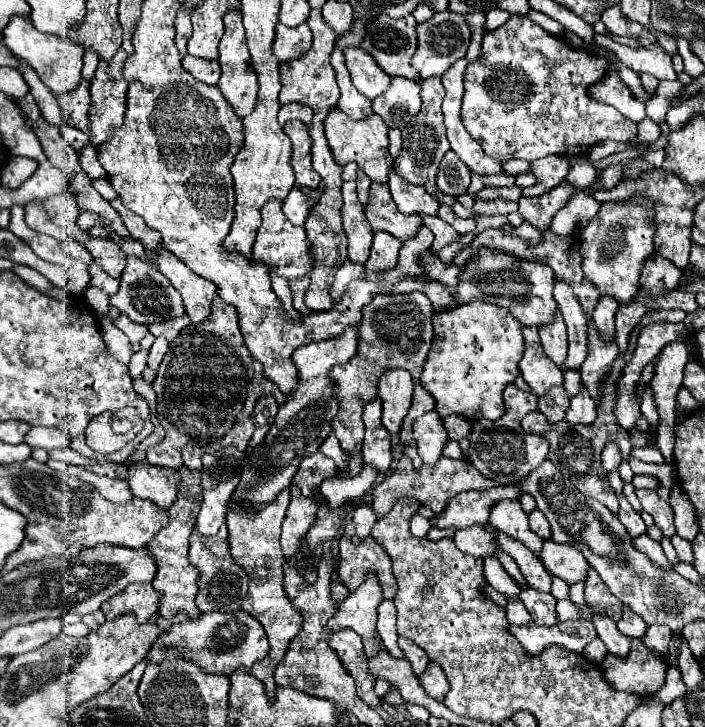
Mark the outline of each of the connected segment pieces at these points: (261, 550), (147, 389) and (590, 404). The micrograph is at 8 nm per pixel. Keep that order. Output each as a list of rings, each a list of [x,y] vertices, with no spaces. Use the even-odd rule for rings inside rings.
[[[285,488],[279,494],[279,498],[261,512],[247,514],[243,510],[231,510],[227,514],[231,554],[233,554],[235,562],[239,566],[243,566],[245,572],[249,574],[249,594],[247,594],[247,602],[245,602],[243,610],[249,612],[251,616],[255,616],[263,624],[267,638],[269,638],[269,646],[271,646],[271,650],[263,658],[263,662],[255,664],[249,672],[265,684],[265,690],[271,700],[275,698],[275,688],[277,688],[275,680],[273,680],[273,670],[279,664],[279,660],[285,656],[291,638],[297,636],[301,630],[301,616],[293,608],[293,604],[289,602],[287,594],[283,590],[283,570],[281,568],[283,568],[285,556],[279,546],[279,536],[281,536],[281,524],[283,524],[287,506],[289,506],[289,488]]]
[[[137,378],[137,380],[135,380],[135,392],[137,392],[139,396],[143,396],[143,398],[149,402],[149,406],[155,406],[155,392],[153,392],[151,384],[147,384],[143,378]]]
[[[581,384],[581,390],[575,396],[571,396],[571,404],[569,410],[565,412],[565,420],[571,424],[591,424],[595,416],[597,416],[595,402],[589,396],[585,384]]]

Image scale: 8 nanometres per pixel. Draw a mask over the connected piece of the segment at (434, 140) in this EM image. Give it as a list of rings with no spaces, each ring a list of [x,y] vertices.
[[[429,78],[429,80],[421,80],[421,100],[423,100],[423,108],[421,112],[417,112],[411,118],[411,124],[403,128],[403,148],[401,154],[397,156],[393,168],[399,176],[403,176],[405,180],[409,180],[411,184],[421,184],[427,188],[429,194],[437,194],[441,204],[449,204],[451,208],[457,206],[457,200],[453,196],[447,194],[439,194],[437,192],[437,184],[435,184],[435,174],[439,168],[441,158],[449,152],[449,144],[447,144],[447,136],[445,136],[445,124],[443,124],[443,112],[441,112],[441,100],[443,100],[443,86],[441,86],[441,78]]]

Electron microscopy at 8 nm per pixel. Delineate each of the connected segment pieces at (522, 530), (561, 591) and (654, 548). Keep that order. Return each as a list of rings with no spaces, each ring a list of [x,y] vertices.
[[[501,500],[499,504],[495,504],[495,508],[491,508],[489,522],[495,528],[507,532],[509,536],[521,540],[531,552],[539,554],[543,538],[539,538],[531,532],[529,522],[527,522],[527,514],[523,512],[519,500]]]
[[[553,578],[553,586],[551,586],[551,594],[561,600],[561,598],[567,598],[569,596],[569,584],[561,578]]]
[[[647,534],[631,538],[631,544],[635,544],[635,548],[639,548],[639,552],[647,554],[649,560],[655,560],[655,564],[659,564],[659,568],[671,568],[671,570],[673,570],[673,564],[665,558],[665,554],[663,554],[659,542],[651,540]]]

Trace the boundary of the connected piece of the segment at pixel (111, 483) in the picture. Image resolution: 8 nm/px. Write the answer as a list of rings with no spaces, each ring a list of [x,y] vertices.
[[[93,476],[93,486],[99,490],[103,498],[111,502],[127,502],[129,498],[133,498],[125,480],[117,480],[109,476]]]

